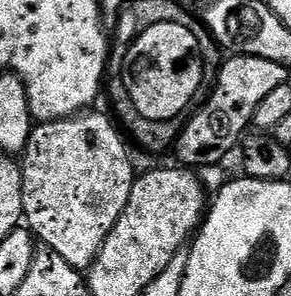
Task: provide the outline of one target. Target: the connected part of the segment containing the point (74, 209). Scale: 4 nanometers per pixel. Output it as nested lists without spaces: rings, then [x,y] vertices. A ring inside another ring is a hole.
[[[82,112],[74,114],[72,118],[34,125],[33,131],[29,133],[29,143],[23,151],[25,162],[20,163],[24,225],[33,231],[34,239],[55,248],[55,252],[59,252],[67,264],[82,272],[92,266],[111,228],[115,228],[119,216],[123,216],[123,208],[127,208],[127,200],[135,181],[133,162],[121,139],[122,131],[112,117],[109,119],[105,114],[93,113]]]

